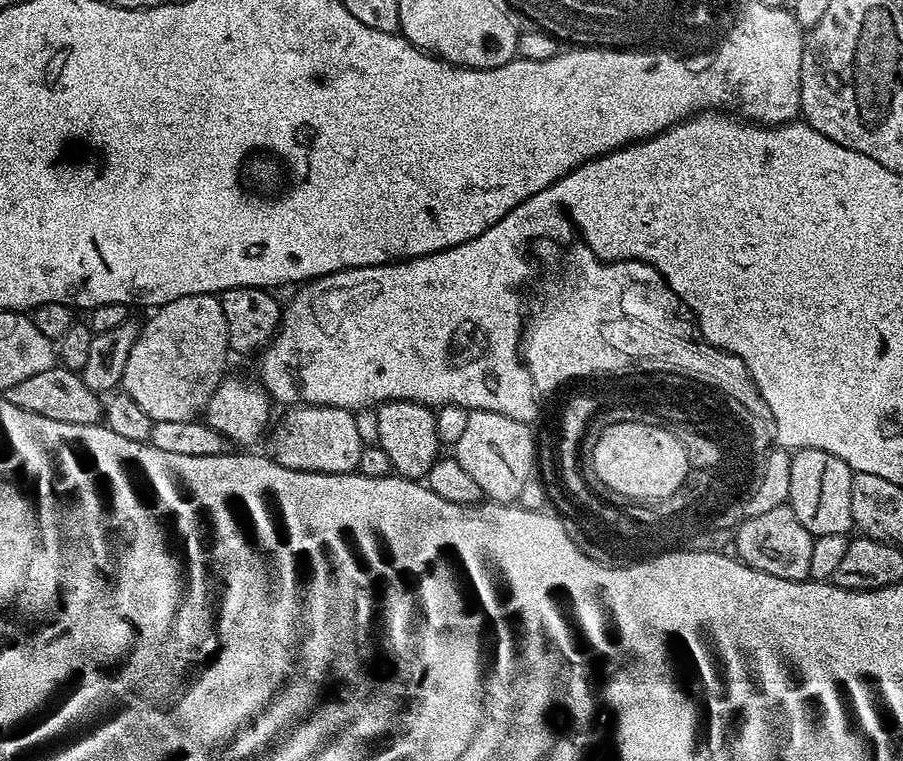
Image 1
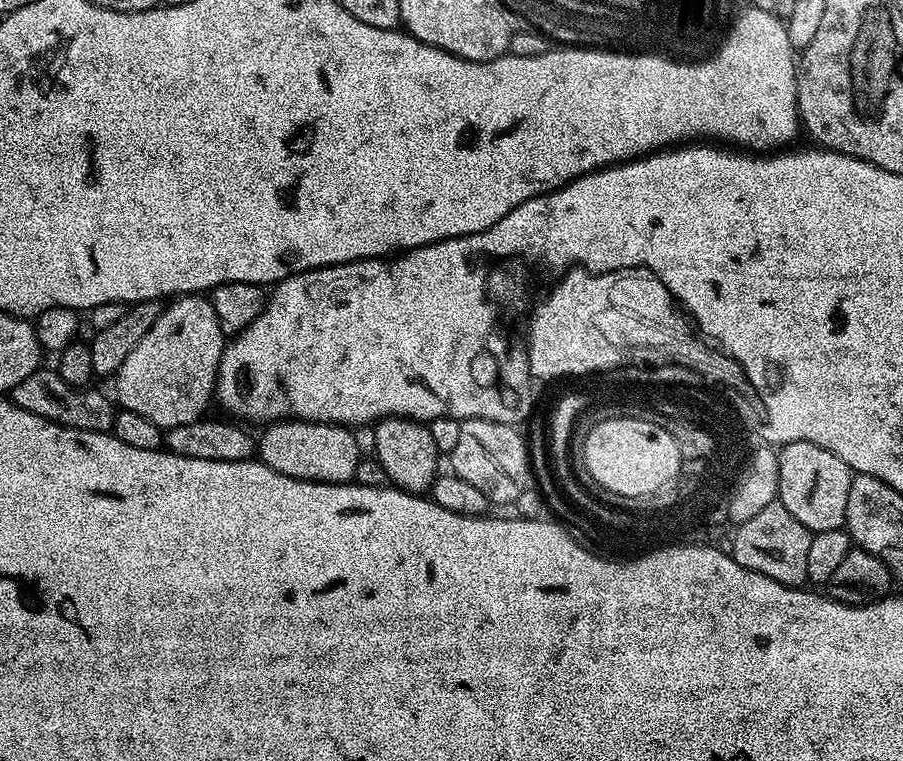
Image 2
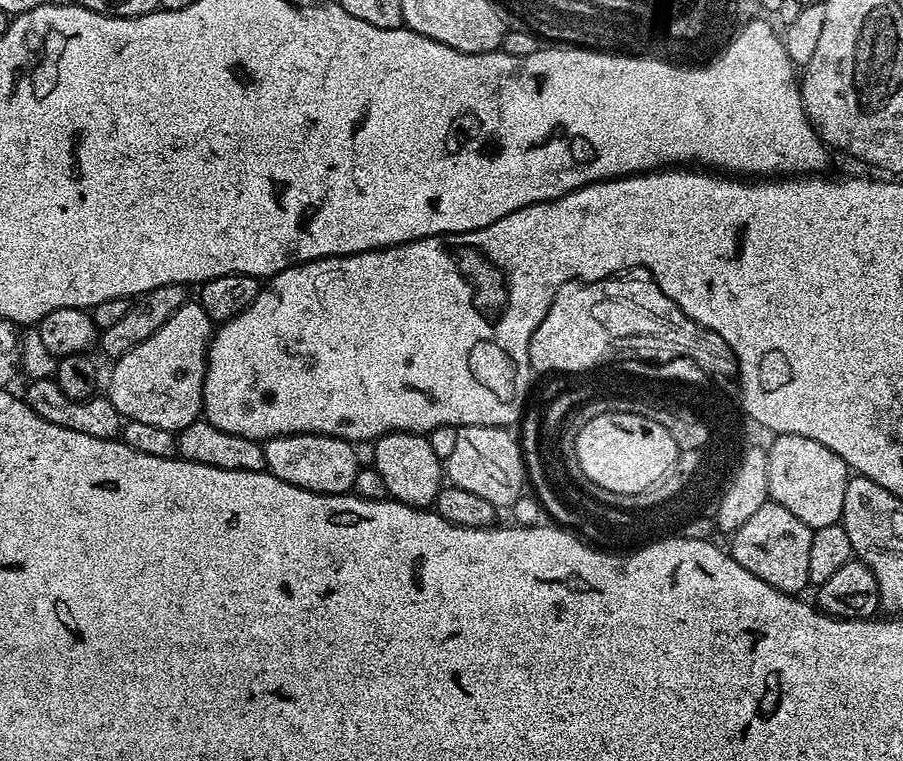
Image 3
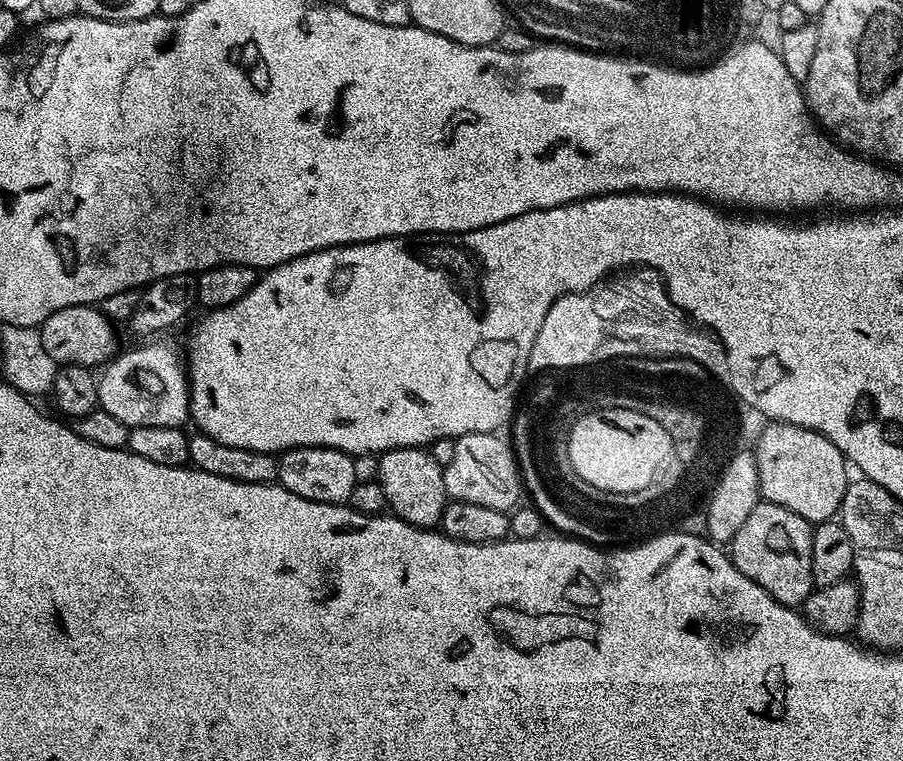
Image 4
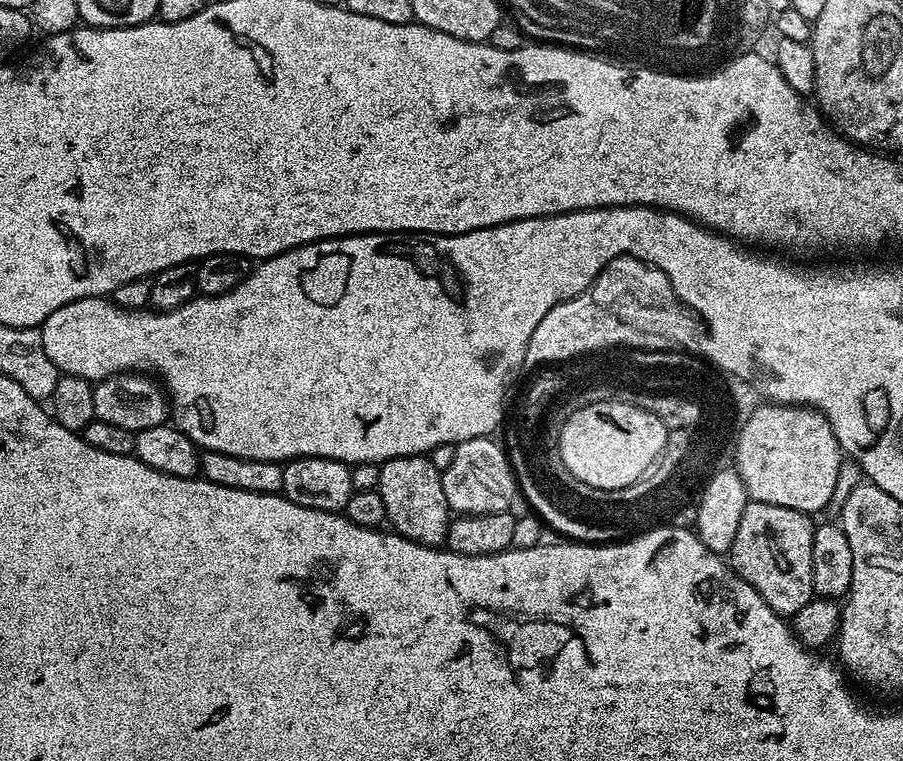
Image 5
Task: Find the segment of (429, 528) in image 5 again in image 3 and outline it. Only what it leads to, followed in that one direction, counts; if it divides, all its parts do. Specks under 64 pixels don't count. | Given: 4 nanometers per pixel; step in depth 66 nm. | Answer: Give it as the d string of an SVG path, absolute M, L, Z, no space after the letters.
M387 432L375 441L375 446L374 466L386 482L389 497L401 500L404 504L411 504L413 508L431 509L446 477L443 463L438 454L434 454L427 435L419 432Z

